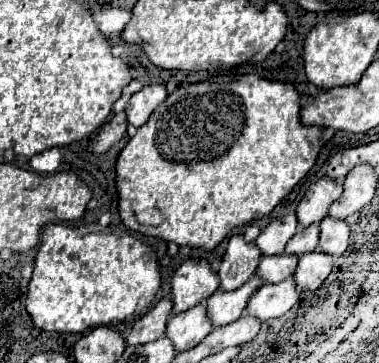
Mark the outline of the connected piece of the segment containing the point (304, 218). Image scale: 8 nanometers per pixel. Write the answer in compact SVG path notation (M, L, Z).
M320 177L318 181L314 181L310 185L310 189L306 191L304 199L298 203L296 215L298 215L298 223L302 227L308 227L312 223L320 223L332 201L338 199L342 195L342 181L332 181L330 177Z

